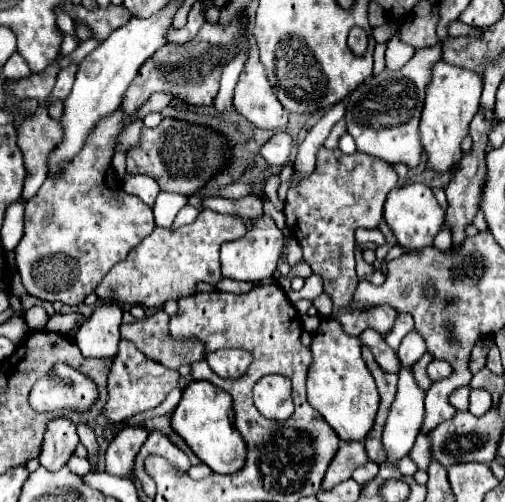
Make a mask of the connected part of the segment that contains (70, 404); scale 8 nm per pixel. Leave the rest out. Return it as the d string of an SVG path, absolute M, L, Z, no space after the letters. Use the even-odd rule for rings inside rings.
M58 363L50 375L40 377L30 391L30 405L38 413L70 409L74 413L86 413L98 399L98 387L92 377L82 371ZM70 379L70 383L64 383Z

